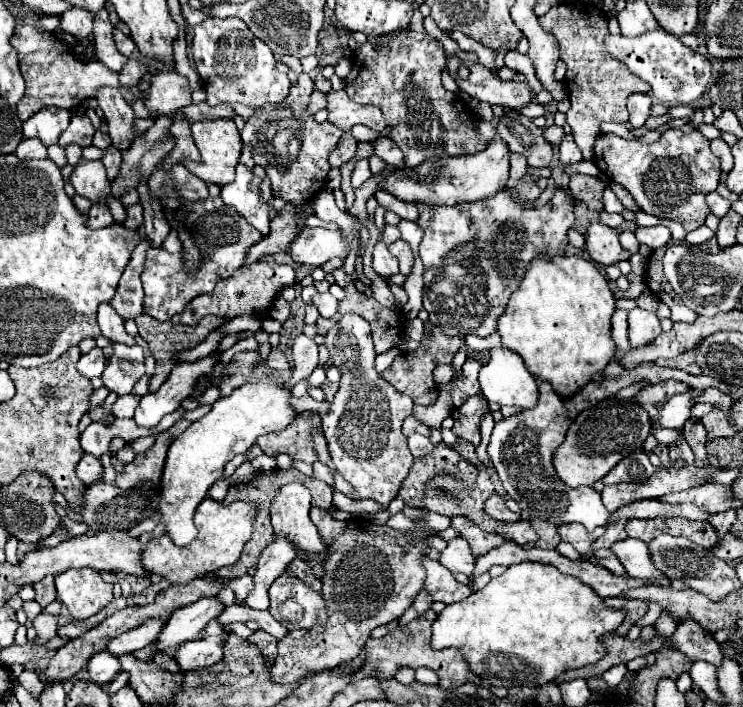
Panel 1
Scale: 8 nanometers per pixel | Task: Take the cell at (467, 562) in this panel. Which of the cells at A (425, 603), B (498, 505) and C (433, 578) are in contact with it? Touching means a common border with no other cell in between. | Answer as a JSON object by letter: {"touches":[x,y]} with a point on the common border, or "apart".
{"A":"apart","B":"apart","C":{"touches":[444,566]}}

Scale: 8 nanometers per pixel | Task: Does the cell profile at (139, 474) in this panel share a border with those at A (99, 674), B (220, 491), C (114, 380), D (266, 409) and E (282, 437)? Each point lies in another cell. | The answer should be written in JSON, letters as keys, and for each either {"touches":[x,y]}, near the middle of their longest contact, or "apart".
{"A":"apart","B":"apart","C":"apart","D":{"touches":[162,473]},"E":"apart"}

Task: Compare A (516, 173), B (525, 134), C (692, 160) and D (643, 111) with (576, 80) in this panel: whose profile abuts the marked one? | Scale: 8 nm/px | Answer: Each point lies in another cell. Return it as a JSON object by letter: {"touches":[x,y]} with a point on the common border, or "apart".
{"A":"apart","B":"apart","C":{"touches":[593,146]},"D":{"touches":[628,97]}}

